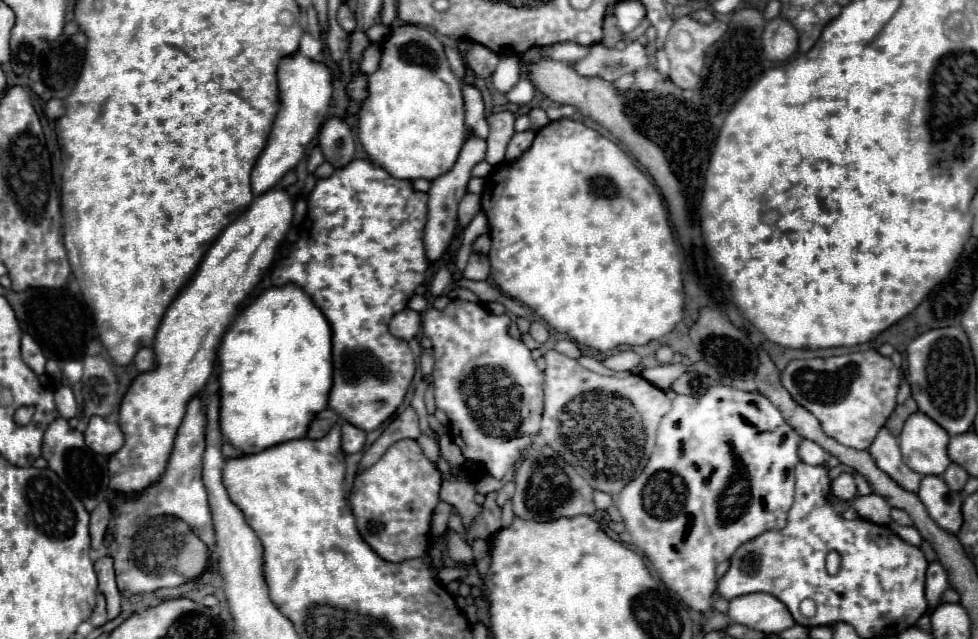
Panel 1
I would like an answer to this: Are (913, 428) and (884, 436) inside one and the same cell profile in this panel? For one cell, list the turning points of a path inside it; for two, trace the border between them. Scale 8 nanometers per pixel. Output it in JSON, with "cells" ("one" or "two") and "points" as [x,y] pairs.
{"cells":"two","points":[[897,435],[897,440],[899,441],[900,451],[904,463],[912,471],[920,473],[920,475],[923,476]]}

